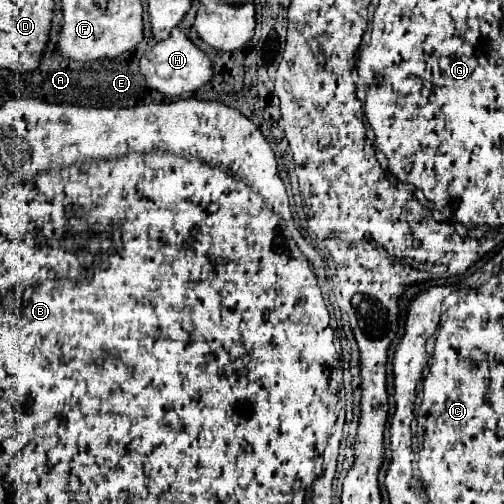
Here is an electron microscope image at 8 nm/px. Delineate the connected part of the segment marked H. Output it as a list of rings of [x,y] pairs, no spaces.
[[[174,28],[168,40],[152,46],[142,56],[140,70],[142,70],[148,86],[166,96],[180,96],[186,92],[196,92],[196,90],[204,88],[214,76],[212,60],[196,44],[192,44],[192,40],[186,36],[186,32],[182,28]]]

